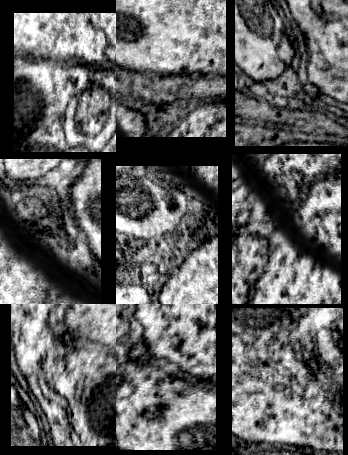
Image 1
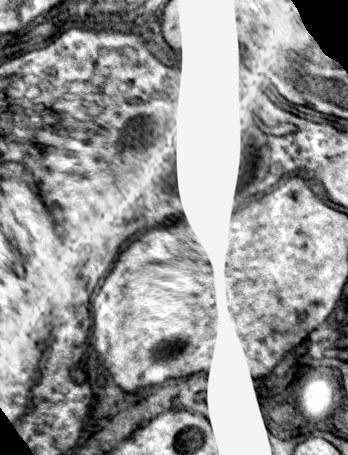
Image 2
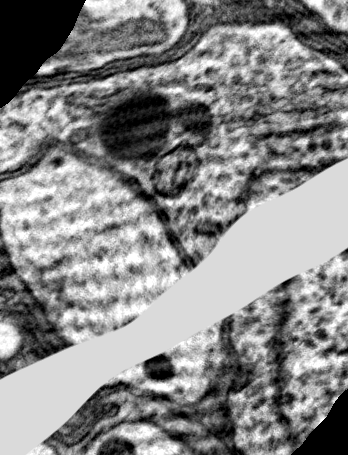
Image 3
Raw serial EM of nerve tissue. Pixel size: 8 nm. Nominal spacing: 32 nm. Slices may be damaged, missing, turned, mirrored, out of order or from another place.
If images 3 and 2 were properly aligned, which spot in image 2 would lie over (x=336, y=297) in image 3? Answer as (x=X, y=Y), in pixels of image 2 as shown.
(x=20, y=268)

